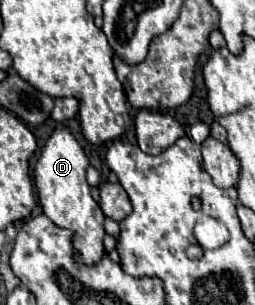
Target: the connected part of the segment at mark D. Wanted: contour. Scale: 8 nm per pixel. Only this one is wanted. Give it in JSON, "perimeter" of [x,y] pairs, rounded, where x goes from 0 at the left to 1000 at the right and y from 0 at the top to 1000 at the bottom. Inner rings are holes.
{"perimeter":[[[263,420],[216,426],[200,452],[176,466],[161,511],[137,538],[137,610],[145,610],[145,643],[169,682],[169,702],[216,741],[278,754],[286,767],[278,800],[294,820],[294,852],[333,872],[373,872],[412,839],[412,807],[404,807],[412,708],[388,669],[357,649],[349,603],[333,584],[341,544],[349,544],[349,525],[325,505],[325,485],[294,459],[294,446]]]}

